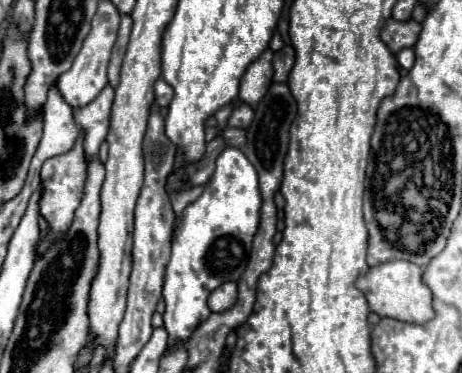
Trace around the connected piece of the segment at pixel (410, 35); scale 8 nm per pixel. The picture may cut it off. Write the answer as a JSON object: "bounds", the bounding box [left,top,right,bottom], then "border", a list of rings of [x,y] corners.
{"bounds":[381,19,421,51],"border":[[[389,19],[381,31],[381,39],[383,43],[393,51],[401,51],[403,47],[413,47],[417,37],[419,37],[421,25],[417,21],[407,21],[407,23],[399,23],[395,19]]]}

